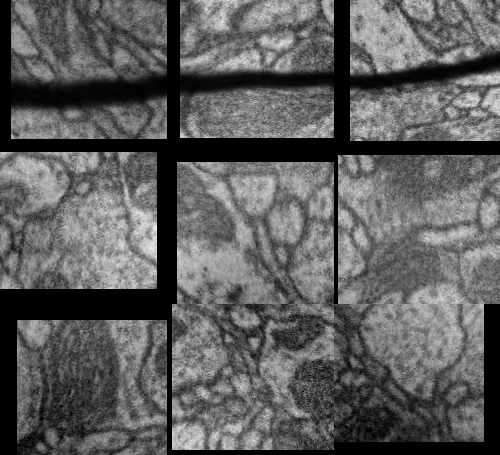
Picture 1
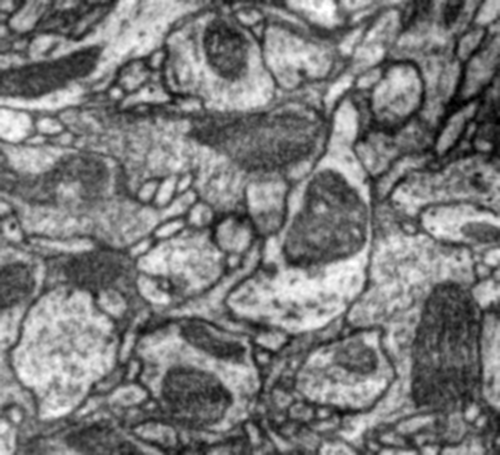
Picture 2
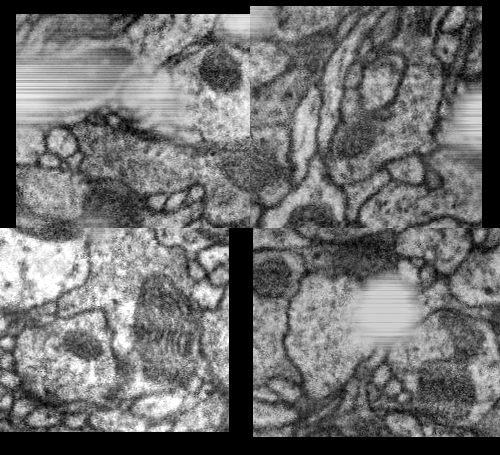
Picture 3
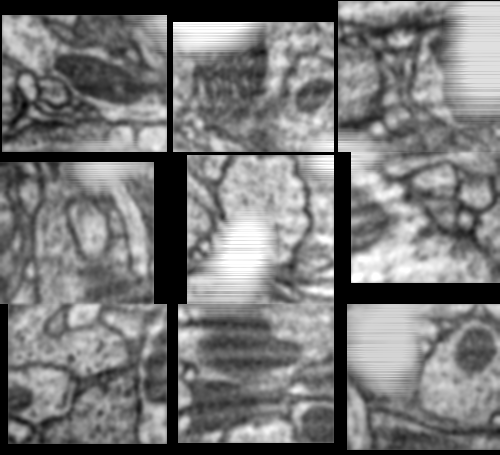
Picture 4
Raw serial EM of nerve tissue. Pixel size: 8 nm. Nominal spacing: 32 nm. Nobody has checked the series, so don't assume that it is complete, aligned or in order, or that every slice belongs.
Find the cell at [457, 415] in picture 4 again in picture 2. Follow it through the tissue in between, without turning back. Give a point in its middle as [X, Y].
[226, 64]

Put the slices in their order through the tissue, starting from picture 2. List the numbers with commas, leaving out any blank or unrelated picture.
2, 1, 3, 4

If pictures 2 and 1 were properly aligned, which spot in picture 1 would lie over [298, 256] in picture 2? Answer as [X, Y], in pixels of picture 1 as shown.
[223, 233]

